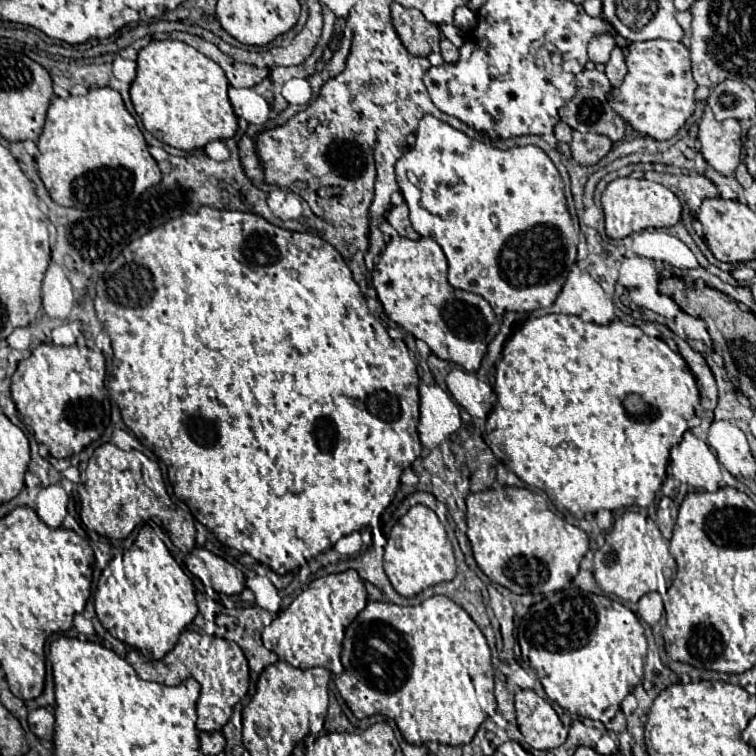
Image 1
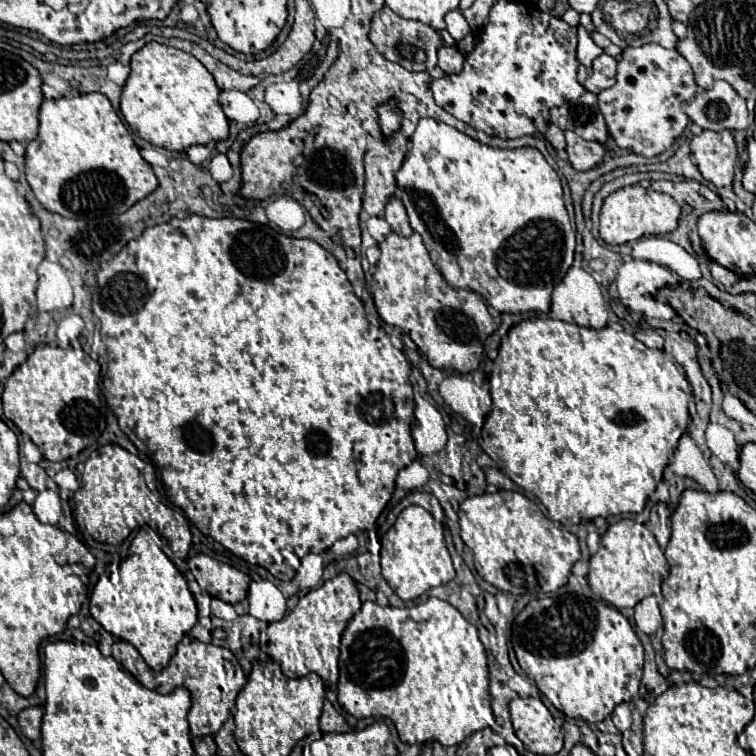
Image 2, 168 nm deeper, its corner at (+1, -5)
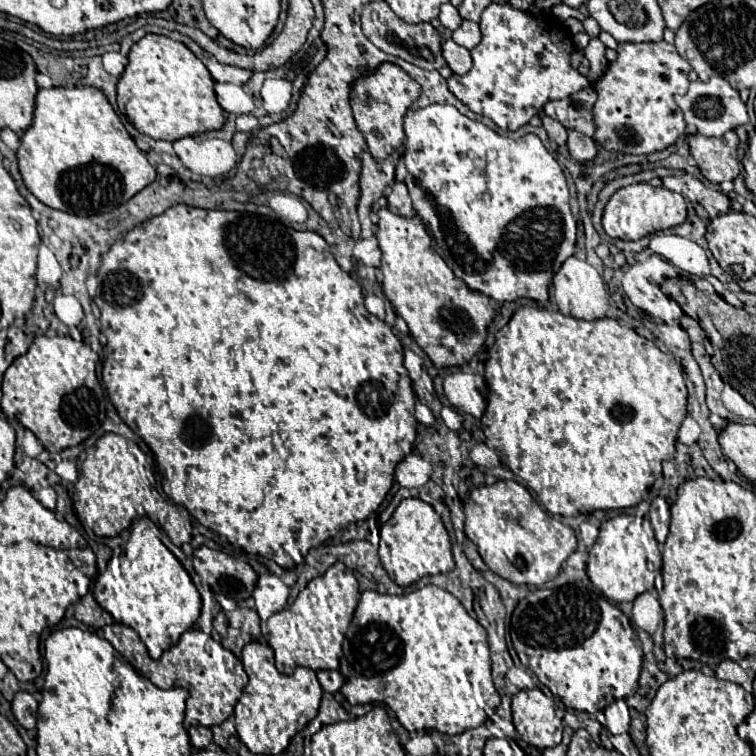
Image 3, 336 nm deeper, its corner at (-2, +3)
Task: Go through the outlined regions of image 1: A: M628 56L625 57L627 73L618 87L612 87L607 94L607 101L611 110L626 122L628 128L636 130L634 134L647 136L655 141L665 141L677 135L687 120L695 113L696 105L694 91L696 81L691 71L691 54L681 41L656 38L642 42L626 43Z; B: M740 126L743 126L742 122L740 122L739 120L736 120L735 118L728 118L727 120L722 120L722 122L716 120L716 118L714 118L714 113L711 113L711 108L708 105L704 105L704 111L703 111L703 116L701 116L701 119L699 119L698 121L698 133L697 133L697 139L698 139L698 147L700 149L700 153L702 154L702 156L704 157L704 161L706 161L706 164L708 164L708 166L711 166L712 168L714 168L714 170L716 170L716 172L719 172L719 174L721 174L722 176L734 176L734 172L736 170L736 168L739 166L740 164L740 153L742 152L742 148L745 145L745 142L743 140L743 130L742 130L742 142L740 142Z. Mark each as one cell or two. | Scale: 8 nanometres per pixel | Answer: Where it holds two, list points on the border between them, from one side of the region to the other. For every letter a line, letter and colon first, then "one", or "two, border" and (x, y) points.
A: one
B: one

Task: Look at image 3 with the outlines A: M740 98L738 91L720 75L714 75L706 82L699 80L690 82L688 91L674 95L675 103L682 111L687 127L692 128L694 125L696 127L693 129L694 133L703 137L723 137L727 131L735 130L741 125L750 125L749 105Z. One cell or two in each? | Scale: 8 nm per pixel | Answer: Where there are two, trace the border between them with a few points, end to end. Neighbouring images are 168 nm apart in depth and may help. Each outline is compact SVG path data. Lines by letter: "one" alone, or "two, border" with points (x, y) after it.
A: one

